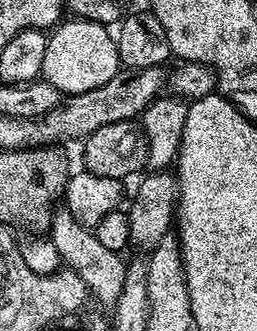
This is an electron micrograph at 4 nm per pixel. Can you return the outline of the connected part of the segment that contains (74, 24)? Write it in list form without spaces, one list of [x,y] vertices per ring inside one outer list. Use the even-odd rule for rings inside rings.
[[[69,19],[58,24],[48,36],[42,78],[60,93],[71,96],[107,83],[120,70],[116,38],[97,21]]]

